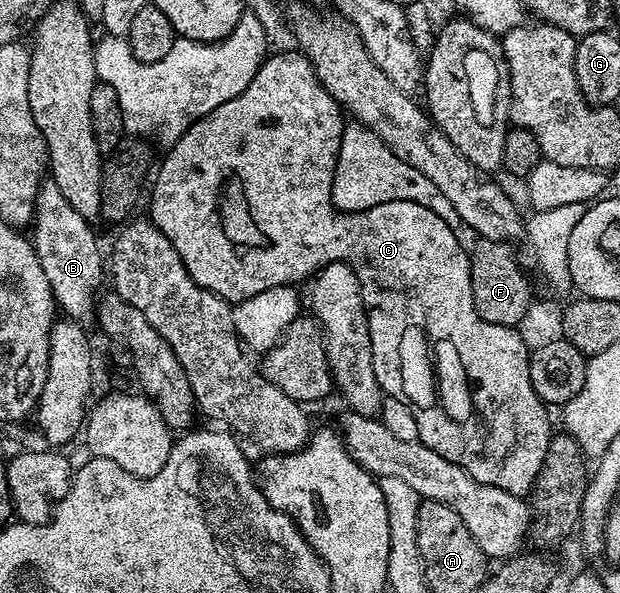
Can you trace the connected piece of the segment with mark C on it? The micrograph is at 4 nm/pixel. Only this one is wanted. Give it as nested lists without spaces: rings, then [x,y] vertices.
[[[301,51],[293,52],[271,52],[256,71],[252,83],[248,83],[248,87],[244,87],[244,91],[240,91],[236,99],[228,99],[228,103],[220,103],[216,111],[192,123],[177,143],[165,150],[166,158],[163,159],[159,169],[157,166],[152,177],[154,190],[150,193],[149,220],[153,221],[154,226],[172,243],[172,247],[176,247],[184,267],[187,268],[195,283],[229,303],[252,299],[252,295],[260,295],[260,291],[268,287],[294,285],[305,277],[313,278],[319,269],[323,269],[333,261],[343,261],[345,265],[350,265],[354,274],[358,276],[358,282],[362,288],[362,302],[366,308],[366,318],[372,339],[372,367],[376,371],[376,383],[380,383],[383,394],[392,399],[405,401],[409,405],[410,410],[416,415],[418,440],[432,447],[432,451],[464,467],[464,471],[468,471],[468,475],[472,475],[476,483],[488,483],[492,487],[500,487],[500,491],[508,491],[512,495],[525,498],[534,488],[534,481],[540,475],[540,467],[544,463],[544,455],[548,455],[548,443],[552,436],[550,417],[546,414],[549,413],[548,407],[532,387],[531,350],[526,349],[526,341],[518,334],[517,328],[488,323],[478,317],[472,299],[470,253],[458,242],[459,234],[455,229],[448,227],[439,215],[430,213],[429,210],[414,202],[399,201],[389,206],[390,225],[365,225],[364,222],[358,221],[362,219],[356,219],[355,214],[339,212],[335,208],[332,187],[344,126],[344,119],[342,119],[344,110],[337,101],[332,99],[332,95],[328,95],[328,91],[320,83],[306,54]]]

